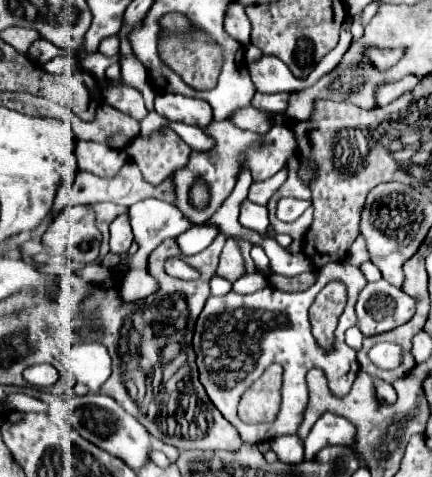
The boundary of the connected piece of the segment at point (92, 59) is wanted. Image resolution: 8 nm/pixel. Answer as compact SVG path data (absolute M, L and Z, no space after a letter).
M88 54L88 56L82 56L82 68L84 68L86 72L94 74L98 80L102 80L102 78L104 78L104 70L106 70L110 64L118 62L118 60L120 60L120 54L118 54L118 56L112 56L112 58L102 56L102 54Z

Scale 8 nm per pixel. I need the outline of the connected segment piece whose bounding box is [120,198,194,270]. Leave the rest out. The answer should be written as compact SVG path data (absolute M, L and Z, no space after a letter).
M142 200L136 206L128 208L130 224L134 236L140 244L136 254L120 254L120 264L130 268L146 268L148 254L166 238L176 238L190 230L194 224L180 214L178 208L162 202L162 200Z

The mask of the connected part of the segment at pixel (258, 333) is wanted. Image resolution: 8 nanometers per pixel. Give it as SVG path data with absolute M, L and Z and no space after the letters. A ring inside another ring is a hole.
M330 262L322 270L318 270L316 282L304 292L282 292L274 286L266 286L254 294L236 294L230 292L226 296L210 296L206 306L196 322L194 330L194 352L196 352L196 366L200 372L200 382L212 400L212 404L222 412L222 416L238 428L242 442L264 442L272 440L282 434L296 434L296 428L302 420L302 412L308 402L306 390L306 372L310 368L322 368L328 386L336 396L344 396L356 374L358 374L358 360L356 350L344 342L344 332L356 324L356 298L358 292L366 286L359 267L350 266L346 262ZM332 280L338 280L348 290L348 306L339 318L339 323L334 334L334 346L330 350L322 348L316 338L312 336L308 308L312 306L316 294ZM250 328L250 332L248 332ZM270 364L282 364L282 408L278 418L270 424L244 424L238 414L238 396L256 380ZM232 390L232 394L230 394Z

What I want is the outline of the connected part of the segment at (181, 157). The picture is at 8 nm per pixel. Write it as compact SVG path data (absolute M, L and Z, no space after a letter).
M168 126L158 128L148 138L134 138L126 146L128 156L138 164L146 182L158 184L158 178L164 174L172 174L186 166L190 158L190 146Z

